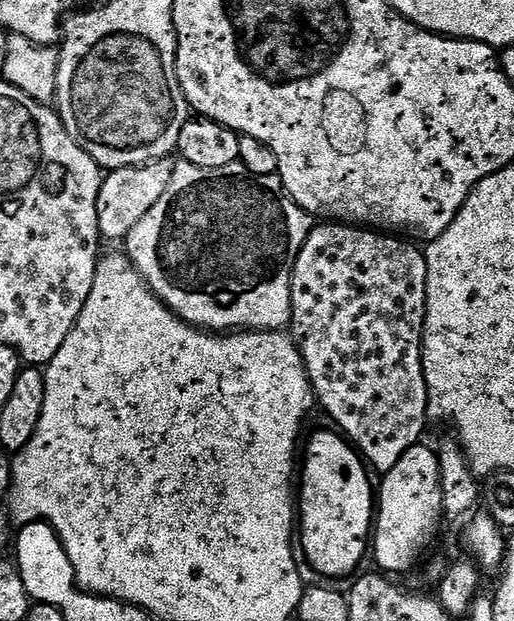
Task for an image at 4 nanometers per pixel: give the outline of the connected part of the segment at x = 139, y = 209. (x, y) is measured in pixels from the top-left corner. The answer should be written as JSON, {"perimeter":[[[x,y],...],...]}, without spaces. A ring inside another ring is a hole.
{"perimeter":[[[172,159],[152,161],[149,165],[114,169],[104,177],[98,195],[98,227],[105,242],[123,242],[128,233],[134,231],[138,219],[142,219],[142,215],[146,215],[146,211],[150,211],[150,207],[154,207],[154,203],[162,199],[166,187],[170,187],[175,166],[176,161]]]}

